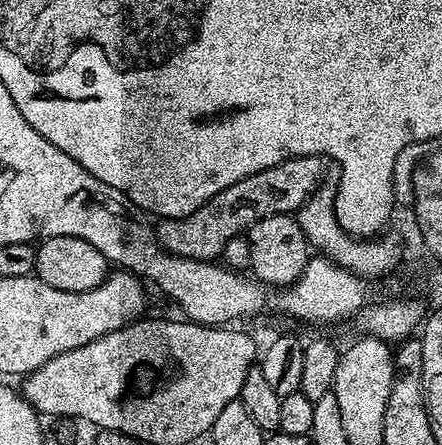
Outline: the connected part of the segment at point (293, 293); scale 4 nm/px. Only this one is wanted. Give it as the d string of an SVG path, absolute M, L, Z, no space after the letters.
M324 256L310 257L300 276L290 286L278 289L273 298L273 306L281 314L290 314L293 318L305 322L337 322L340 318L360 315L370 301L366 279L362 275L354 274L346 266L339 266L332 258Z

